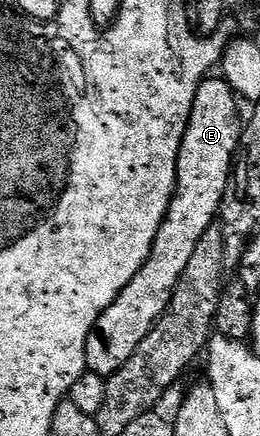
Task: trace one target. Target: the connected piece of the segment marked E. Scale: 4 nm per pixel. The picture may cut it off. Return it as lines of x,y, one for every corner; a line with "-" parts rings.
208,76
198,86
192,116
180,144
174,198
170,201
165,220
160,224
150,258
142,265
140,272
132,276
118,299
99,316
88,336
86,368
89,373
109,376
128,364
132,352
140,348
148,332
175,301
173,290
196,244
219,217
238,144
242,140
243,123
238,122
239,96
222,76
214,77

